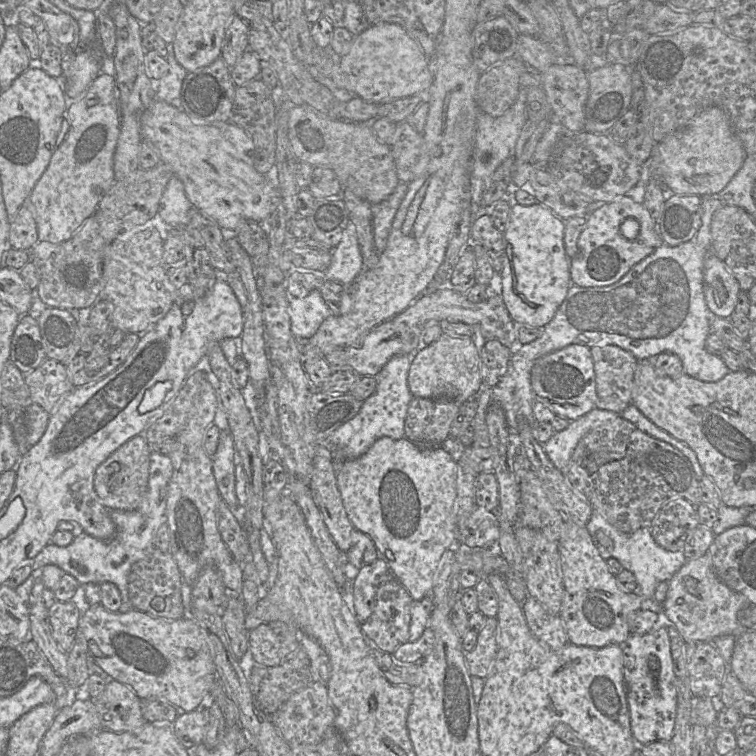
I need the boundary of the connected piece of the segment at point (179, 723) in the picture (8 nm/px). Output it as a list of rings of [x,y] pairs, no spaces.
[[[203,706],[190,712],[180,712],[173,723],[173,731],[179,742],[185,747],[201,744],[209,723],[209,710]]]

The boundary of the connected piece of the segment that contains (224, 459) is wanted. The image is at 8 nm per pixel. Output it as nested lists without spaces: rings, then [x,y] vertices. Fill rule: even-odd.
[[[228,428],[220,431],[218,447],[216,452],[210,456],[215,481],[221,499],[229,506],[238,505],[235,491],[235,465],[234,465],[235,445],[233,437]]]

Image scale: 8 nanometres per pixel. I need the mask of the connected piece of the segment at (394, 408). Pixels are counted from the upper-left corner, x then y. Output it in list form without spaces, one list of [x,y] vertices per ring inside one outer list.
[[[414,354],[393,356],[375,376],[375,392],[363,401],[357,415],[336,429],[328,440],[335,459],[342,462],[365,454],[371,445],[381,437],[395,440],[405,437],[405,420],[413,395],[408,385],[408,374]]]

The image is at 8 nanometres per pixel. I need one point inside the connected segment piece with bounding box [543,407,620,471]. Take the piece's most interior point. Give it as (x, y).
(559, 448)

